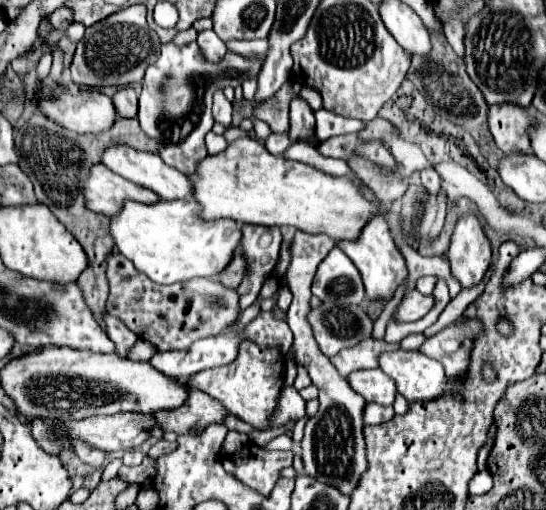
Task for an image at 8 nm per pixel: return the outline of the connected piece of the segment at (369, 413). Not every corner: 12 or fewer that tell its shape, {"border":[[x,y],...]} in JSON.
{"border":[[369,402],[363,412],[365,424],[383,424],[395,416],[391,406]]}

